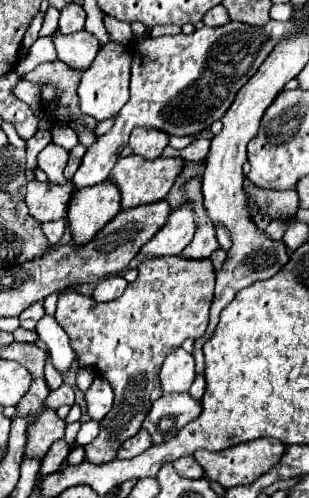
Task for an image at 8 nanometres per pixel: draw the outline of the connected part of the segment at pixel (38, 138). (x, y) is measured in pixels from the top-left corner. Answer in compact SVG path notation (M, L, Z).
M38 130L32 138L26 141L26 180L28 182L36 180L34 168L38 168L37 155L51 141L52 136L49 130Z

